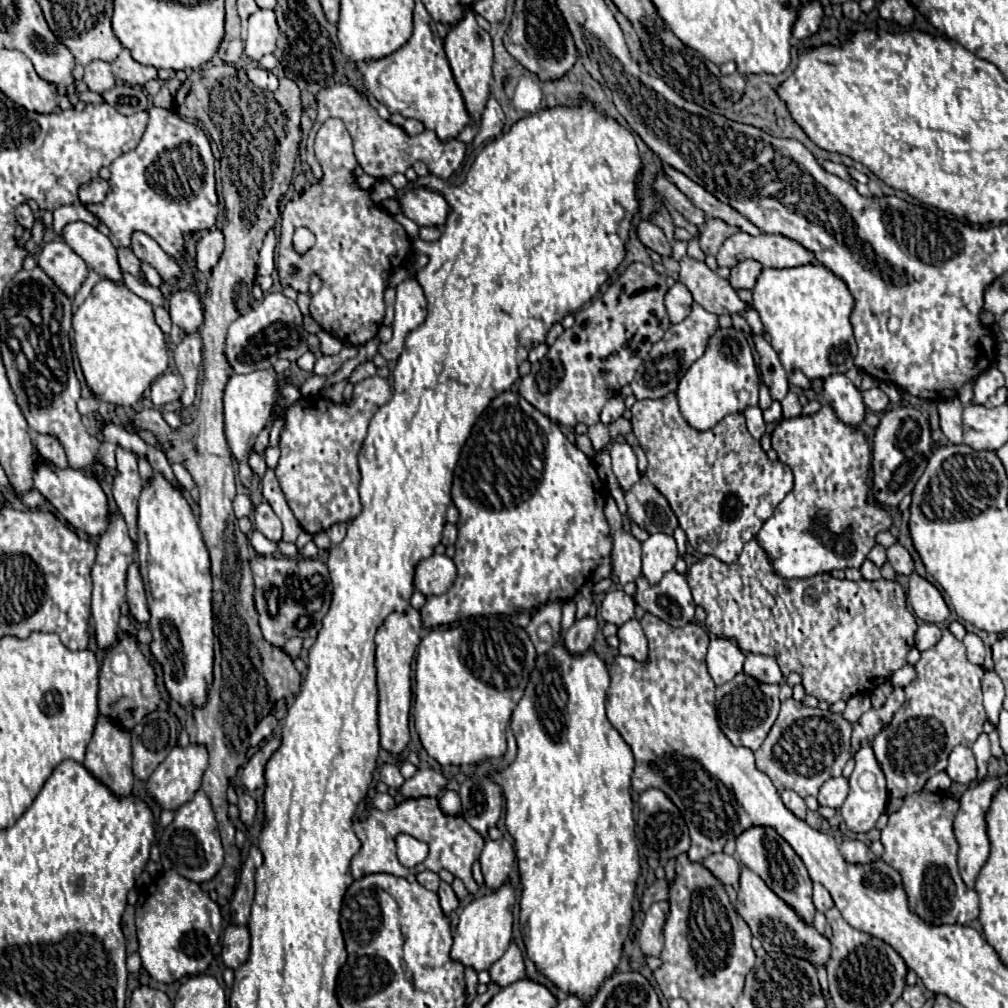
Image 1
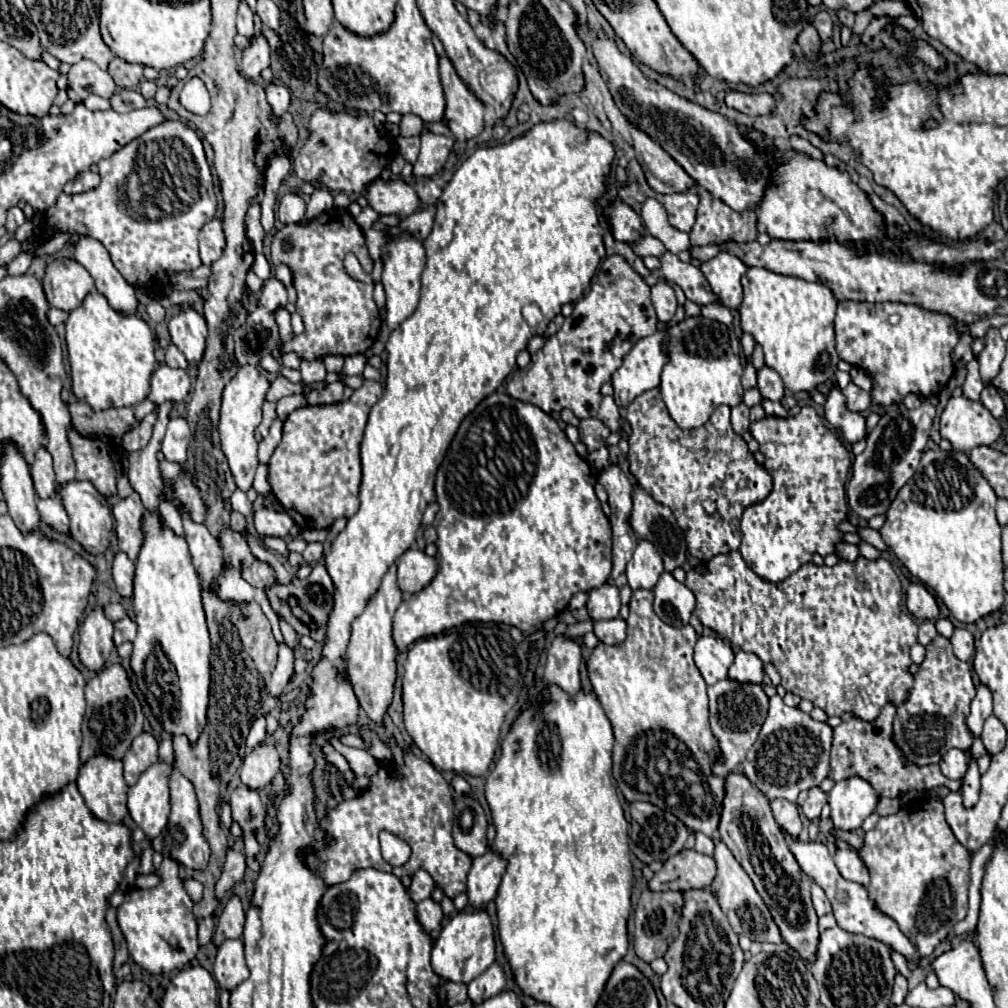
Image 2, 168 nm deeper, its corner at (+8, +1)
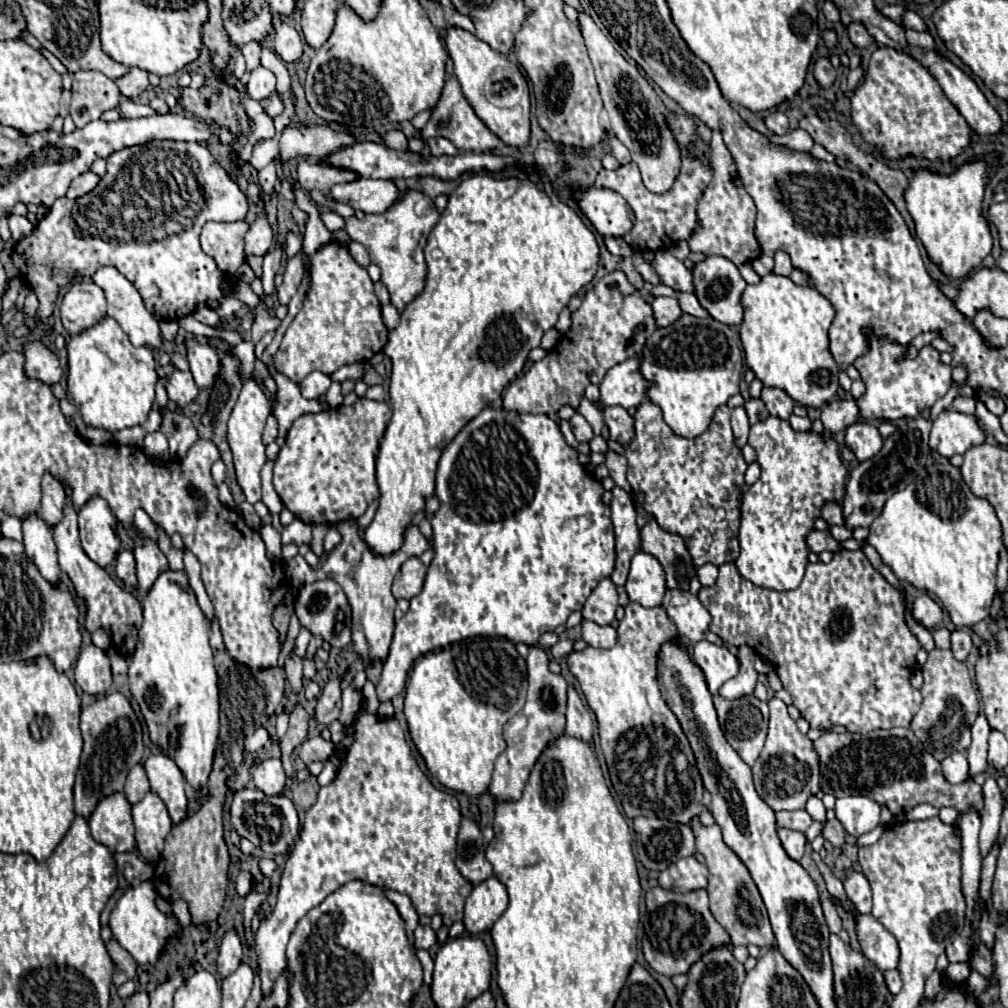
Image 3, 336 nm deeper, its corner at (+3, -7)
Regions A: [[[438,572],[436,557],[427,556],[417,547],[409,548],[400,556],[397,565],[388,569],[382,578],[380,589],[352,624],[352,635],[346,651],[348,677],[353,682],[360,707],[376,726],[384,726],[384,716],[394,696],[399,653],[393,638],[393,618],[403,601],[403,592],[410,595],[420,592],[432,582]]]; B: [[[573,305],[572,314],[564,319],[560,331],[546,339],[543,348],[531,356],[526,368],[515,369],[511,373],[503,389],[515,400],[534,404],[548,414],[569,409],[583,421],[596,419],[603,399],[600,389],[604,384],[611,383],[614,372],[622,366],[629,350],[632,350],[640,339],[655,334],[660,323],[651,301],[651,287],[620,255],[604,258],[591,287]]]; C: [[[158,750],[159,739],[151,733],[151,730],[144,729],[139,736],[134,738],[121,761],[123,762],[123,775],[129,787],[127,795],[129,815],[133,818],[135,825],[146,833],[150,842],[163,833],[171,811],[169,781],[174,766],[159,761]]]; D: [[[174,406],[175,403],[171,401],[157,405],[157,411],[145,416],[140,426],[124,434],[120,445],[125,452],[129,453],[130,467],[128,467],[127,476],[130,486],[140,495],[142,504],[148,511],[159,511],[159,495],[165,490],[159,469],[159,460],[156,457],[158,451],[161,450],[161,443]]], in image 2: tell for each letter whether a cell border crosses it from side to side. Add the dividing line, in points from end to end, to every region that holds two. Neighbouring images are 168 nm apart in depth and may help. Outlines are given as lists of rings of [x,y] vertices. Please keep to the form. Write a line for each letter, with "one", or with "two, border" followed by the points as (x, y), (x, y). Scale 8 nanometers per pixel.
A: two, border (397, 565), (396, 582), (402, 593)
B: one
C: two, border (158, 761), (152, 763), (129, 787)
D: two, border (157, 411), (149, 441), (142, 449), (129, 453)

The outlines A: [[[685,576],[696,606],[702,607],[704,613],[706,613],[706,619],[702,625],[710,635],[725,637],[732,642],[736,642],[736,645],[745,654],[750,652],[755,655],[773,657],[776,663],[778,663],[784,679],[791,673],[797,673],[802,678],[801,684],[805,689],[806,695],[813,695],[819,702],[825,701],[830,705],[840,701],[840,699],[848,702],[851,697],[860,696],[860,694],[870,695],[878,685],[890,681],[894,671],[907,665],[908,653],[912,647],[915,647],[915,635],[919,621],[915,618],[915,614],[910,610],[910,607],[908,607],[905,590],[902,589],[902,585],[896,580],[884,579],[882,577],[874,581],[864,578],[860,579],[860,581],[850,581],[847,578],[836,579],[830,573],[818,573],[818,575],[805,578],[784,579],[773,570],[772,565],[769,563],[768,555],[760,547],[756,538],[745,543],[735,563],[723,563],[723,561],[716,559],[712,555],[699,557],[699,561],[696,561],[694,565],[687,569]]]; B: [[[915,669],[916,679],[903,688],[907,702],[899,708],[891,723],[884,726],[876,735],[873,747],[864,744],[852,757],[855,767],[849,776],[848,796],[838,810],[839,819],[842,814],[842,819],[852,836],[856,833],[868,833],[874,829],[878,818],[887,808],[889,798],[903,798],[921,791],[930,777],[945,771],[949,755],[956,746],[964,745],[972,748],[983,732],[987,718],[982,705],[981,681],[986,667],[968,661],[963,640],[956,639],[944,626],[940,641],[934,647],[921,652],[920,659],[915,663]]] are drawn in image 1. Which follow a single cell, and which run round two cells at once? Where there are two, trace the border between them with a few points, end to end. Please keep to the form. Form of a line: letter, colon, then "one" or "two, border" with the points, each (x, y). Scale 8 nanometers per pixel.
A: one
B: two, border (873, 747), (872, 751), (883, 772), (889, 797)

